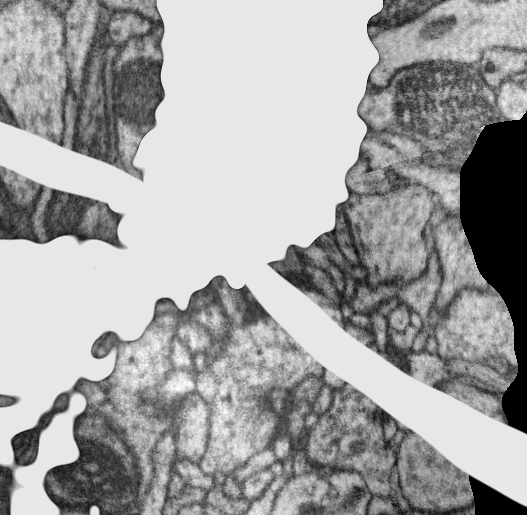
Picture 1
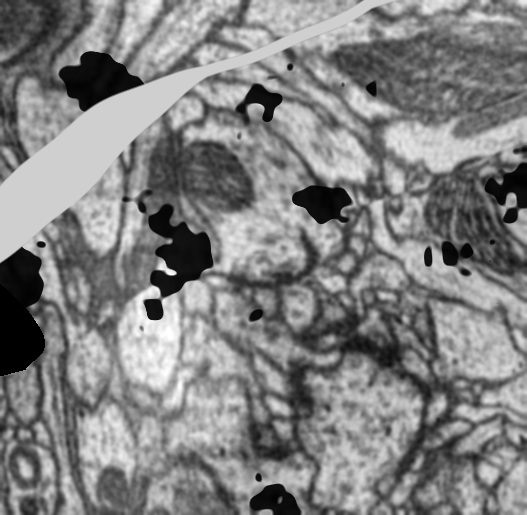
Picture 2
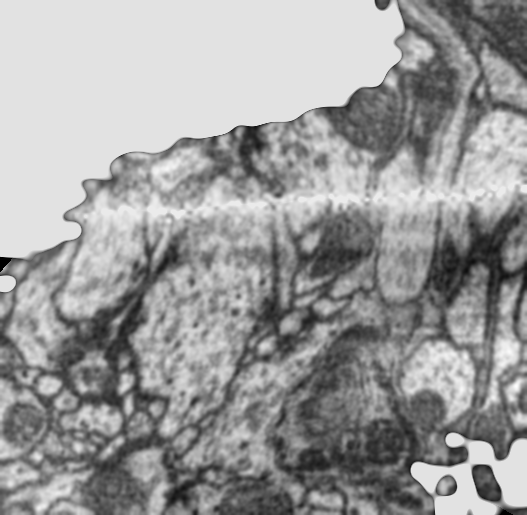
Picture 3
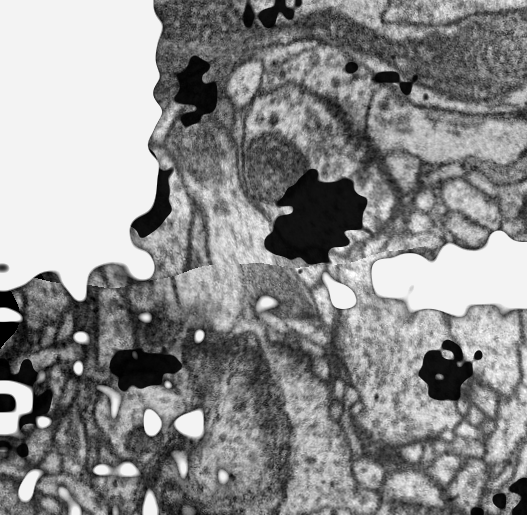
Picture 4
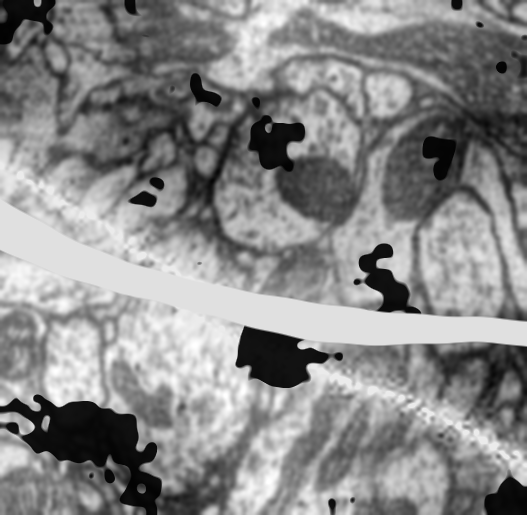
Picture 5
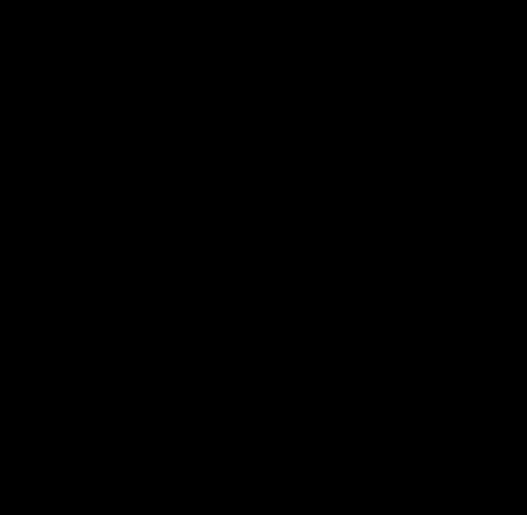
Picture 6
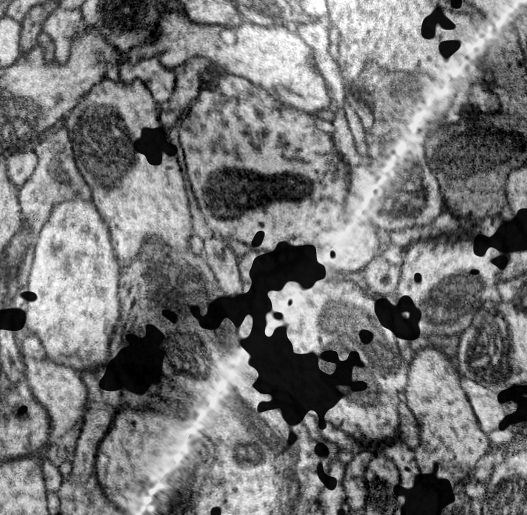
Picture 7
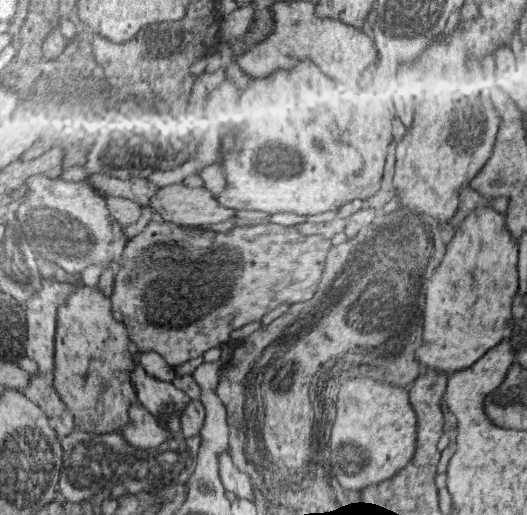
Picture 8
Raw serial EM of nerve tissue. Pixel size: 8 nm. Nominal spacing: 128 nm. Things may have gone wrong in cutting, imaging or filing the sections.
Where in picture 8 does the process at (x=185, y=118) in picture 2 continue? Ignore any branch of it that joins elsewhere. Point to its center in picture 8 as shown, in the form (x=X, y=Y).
(x=416, y=0)

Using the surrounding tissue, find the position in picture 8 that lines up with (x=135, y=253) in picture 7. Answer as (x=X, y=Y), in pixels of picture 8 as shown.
(x=430, y=238)

